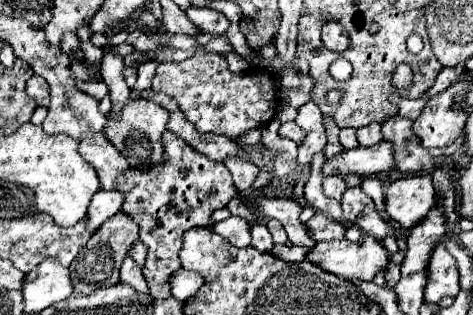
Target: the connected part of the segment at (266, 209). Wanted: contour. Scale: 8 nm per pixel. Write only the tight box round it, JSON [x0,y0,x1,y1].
[254,196,314,246]

